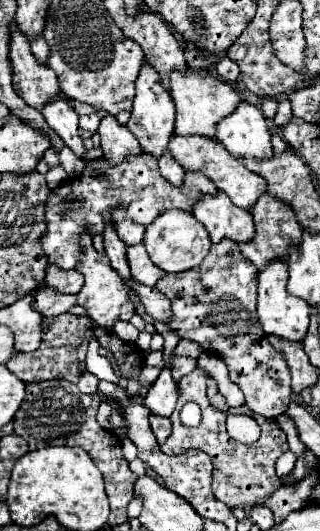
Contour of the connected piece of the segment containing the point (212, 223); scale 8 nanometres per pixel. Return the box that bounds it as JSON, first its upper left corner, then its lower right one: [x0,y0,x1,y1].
[193,191,255,243]

